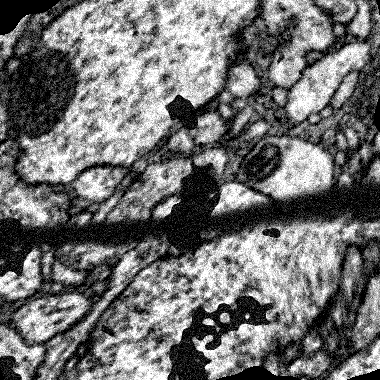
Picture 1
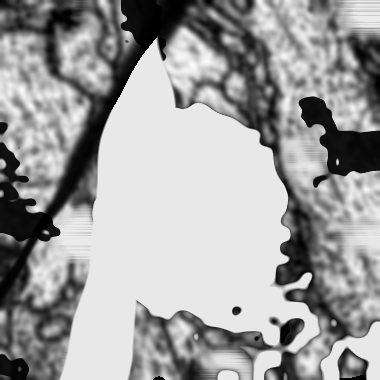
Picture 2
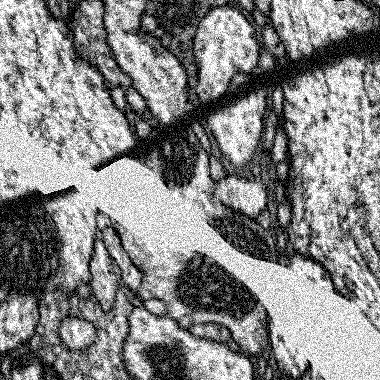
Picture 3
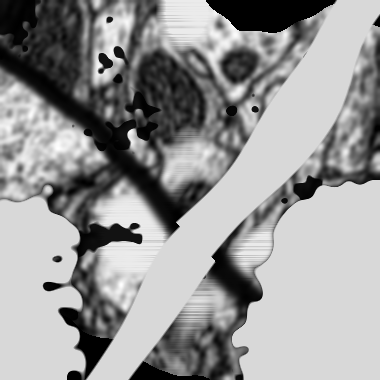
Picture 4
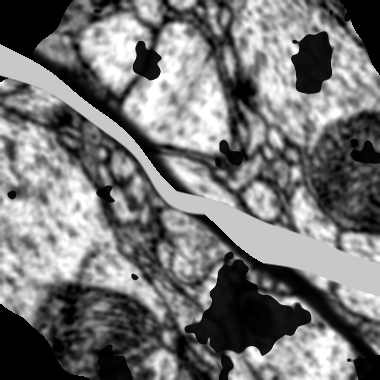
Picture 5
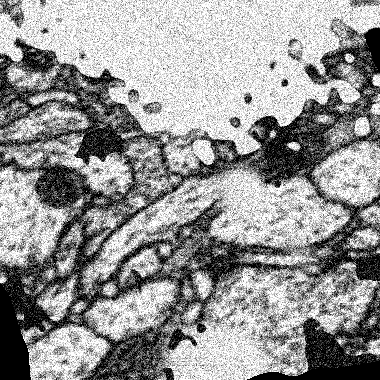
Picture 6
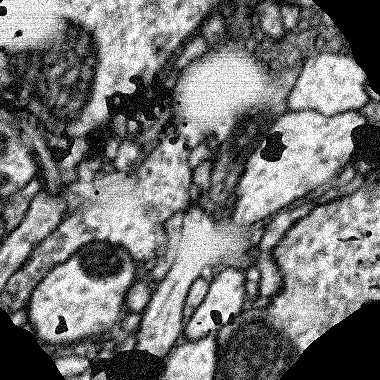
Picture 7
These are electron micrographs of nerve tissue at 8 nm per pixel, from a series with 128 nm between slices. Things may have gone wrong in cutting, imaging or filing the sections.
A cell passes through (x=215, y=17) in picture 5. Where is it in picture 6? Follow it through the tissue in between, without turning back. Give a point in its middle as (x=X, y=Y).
(x=365, y=239)

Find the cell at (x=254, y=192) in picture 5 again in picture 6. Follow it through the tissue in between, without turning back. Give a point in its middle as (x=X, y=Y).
(x=145, y=263)

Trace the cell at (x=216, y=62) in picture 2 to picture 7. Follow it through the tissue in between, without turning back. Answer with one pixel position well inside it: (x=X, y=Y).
(x=331, y=83)

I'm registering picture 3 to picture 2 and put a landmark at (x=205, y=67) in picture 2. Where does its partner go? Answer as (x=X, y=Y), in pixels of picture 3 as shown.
(x=238, y=64)

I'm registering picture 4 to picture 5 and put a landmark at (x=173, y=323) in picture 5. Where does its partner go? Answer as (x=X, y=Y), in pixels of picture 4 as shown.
(x=332, y=176)

